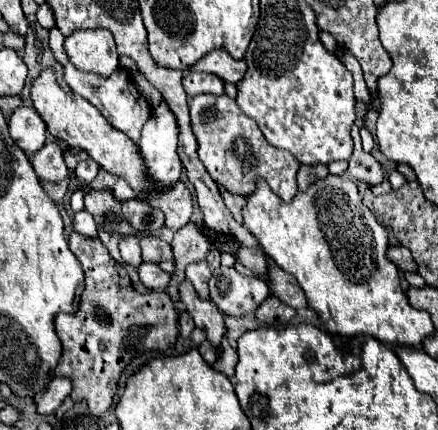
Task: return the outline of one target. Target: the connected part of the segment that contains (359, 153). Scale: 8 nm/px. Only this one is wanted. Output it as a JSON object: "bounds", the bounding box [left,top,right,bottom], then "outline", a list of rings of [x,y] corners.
{"bounds":[347,128,385,186],"outline":[[[353,128],[353,142],[355,142],[355,150],[349,158],[349,168],[347,174],[353,180],[365,182],[367,186],[377,186],[383,182],[385,172],[383,172],[383,164],[369,152],[365,152],[361,148],[361,136],[359,136],[359,128]]]}

